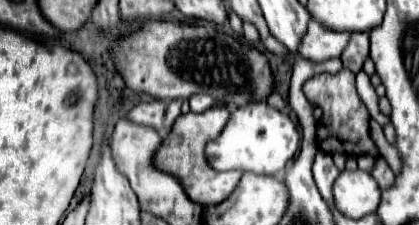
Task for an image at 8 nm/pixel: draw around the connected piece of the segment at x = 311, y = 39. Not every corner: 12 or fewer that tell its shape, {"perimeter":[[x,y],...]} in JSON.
{"perimeter":[[310,20],[300,54],[314,62],[340,58],[348,32]]}

